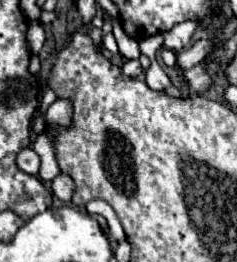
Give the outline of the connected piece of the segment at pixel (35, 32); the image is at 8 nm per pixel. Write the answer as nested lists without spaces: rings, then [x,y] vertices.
[[[32,20],[28,24],[28,30],[26,30],[26,42],[28,42],[28,50],[30,54],[38,54],[42,44],[44,44],[44,28],[38,20]]]

